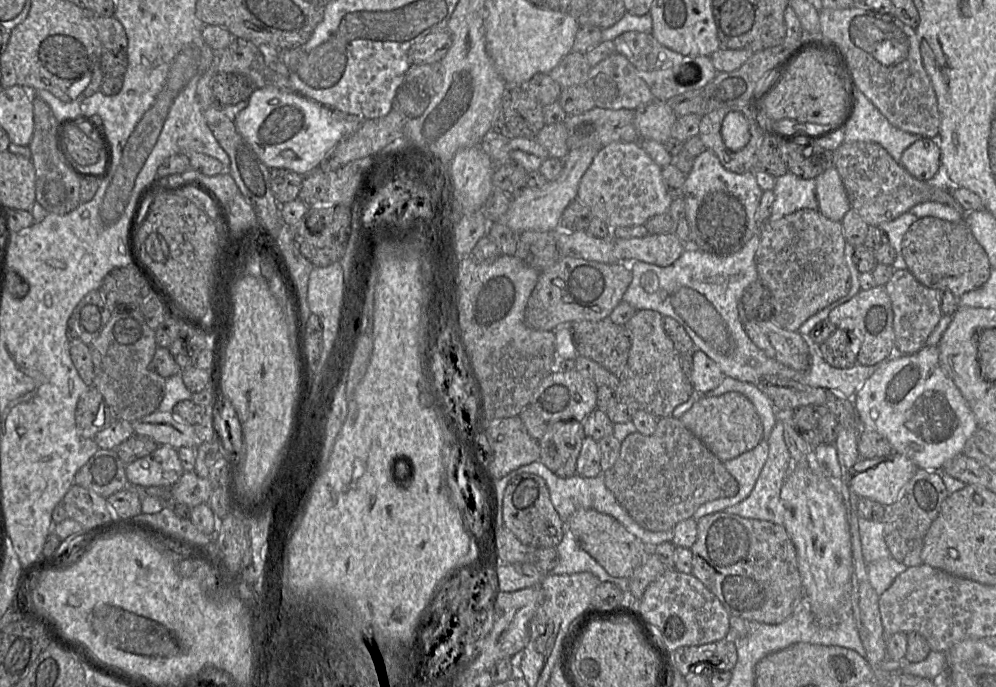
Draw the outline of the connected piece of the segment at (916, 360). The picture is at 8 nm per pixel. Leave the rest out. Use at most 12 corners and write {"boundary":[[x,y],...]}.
{"boundary":[[937,345],[877,365],[859,424],[941,471],[978,429]]}

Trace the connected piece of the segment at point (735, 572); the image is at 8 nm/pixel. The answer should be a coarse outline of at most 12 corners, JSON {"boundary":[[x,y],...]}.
{"boundary":[[697,521],[692,572],[730,617],[775,625],[803,600],[784,525]]}

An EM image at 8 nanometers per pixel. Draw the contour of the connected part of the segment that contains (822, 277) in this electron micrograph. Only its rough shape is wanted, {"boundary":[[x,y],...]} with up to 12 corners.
{"boundary":[[800,209],[760,224],[773,321],[798,331],[847,295],[841,222]]}

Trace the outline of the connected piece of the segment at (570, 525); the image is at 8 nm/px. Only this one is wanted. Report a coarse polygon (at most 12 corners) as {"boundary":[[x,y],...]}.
{"boundary":[[579,509],[565,524],[612,577],[629,578],[655,547],[613,517]]}

